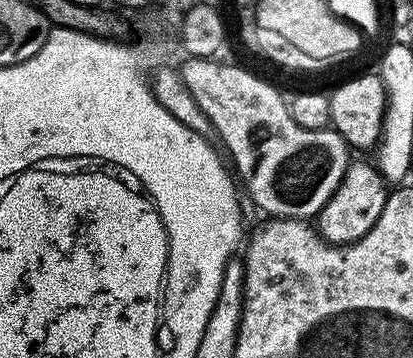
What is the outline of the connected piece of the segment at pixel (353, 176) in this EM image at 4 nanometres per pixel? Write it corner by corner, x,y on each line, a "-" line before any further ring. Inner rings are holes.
354,159
347,166
335,194
323,206
323,210
315,217
317,233
329,244
354,244
375,222
379,222
379,214
383,214
383,206
387,195
387,183
374,163

